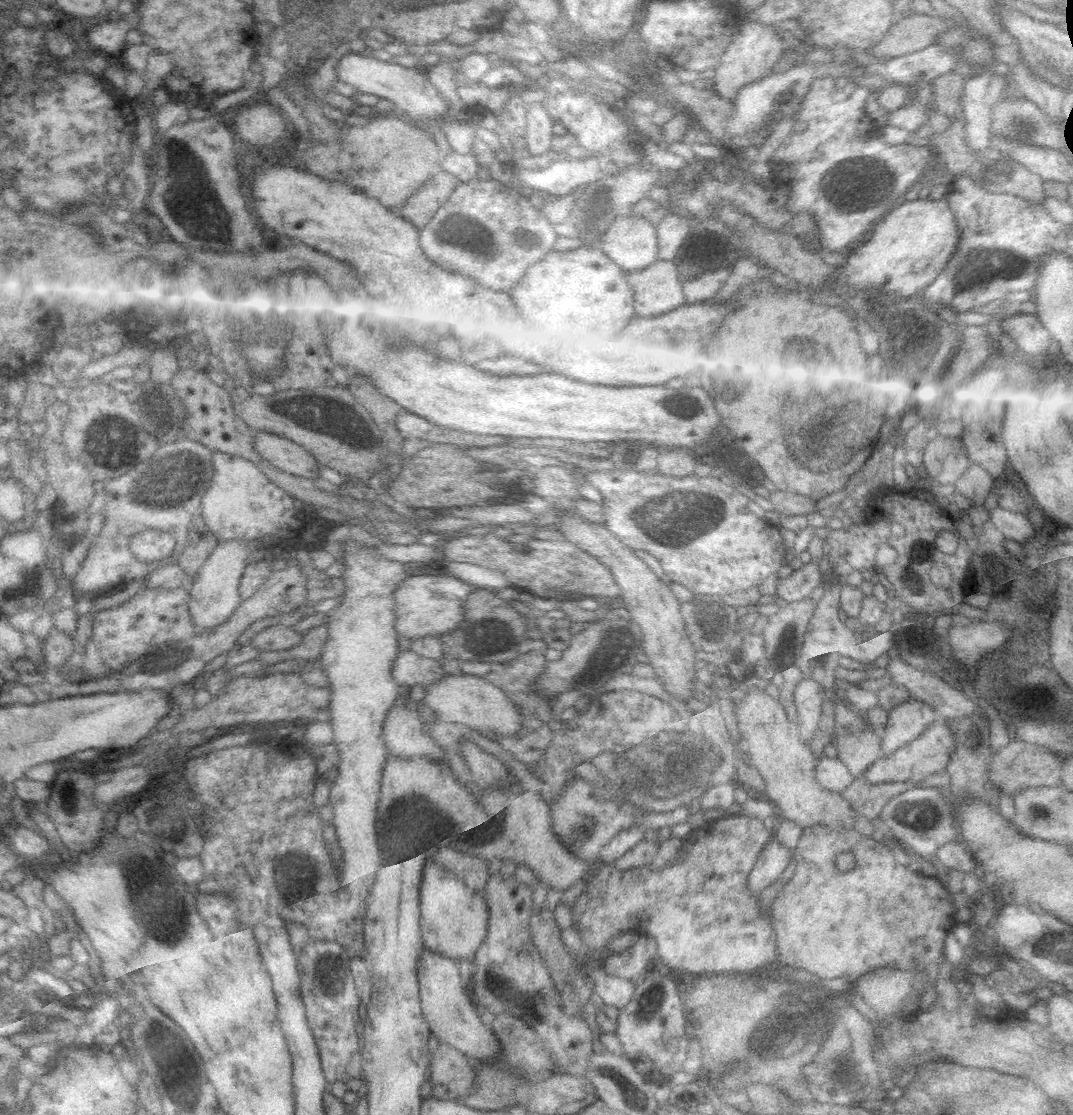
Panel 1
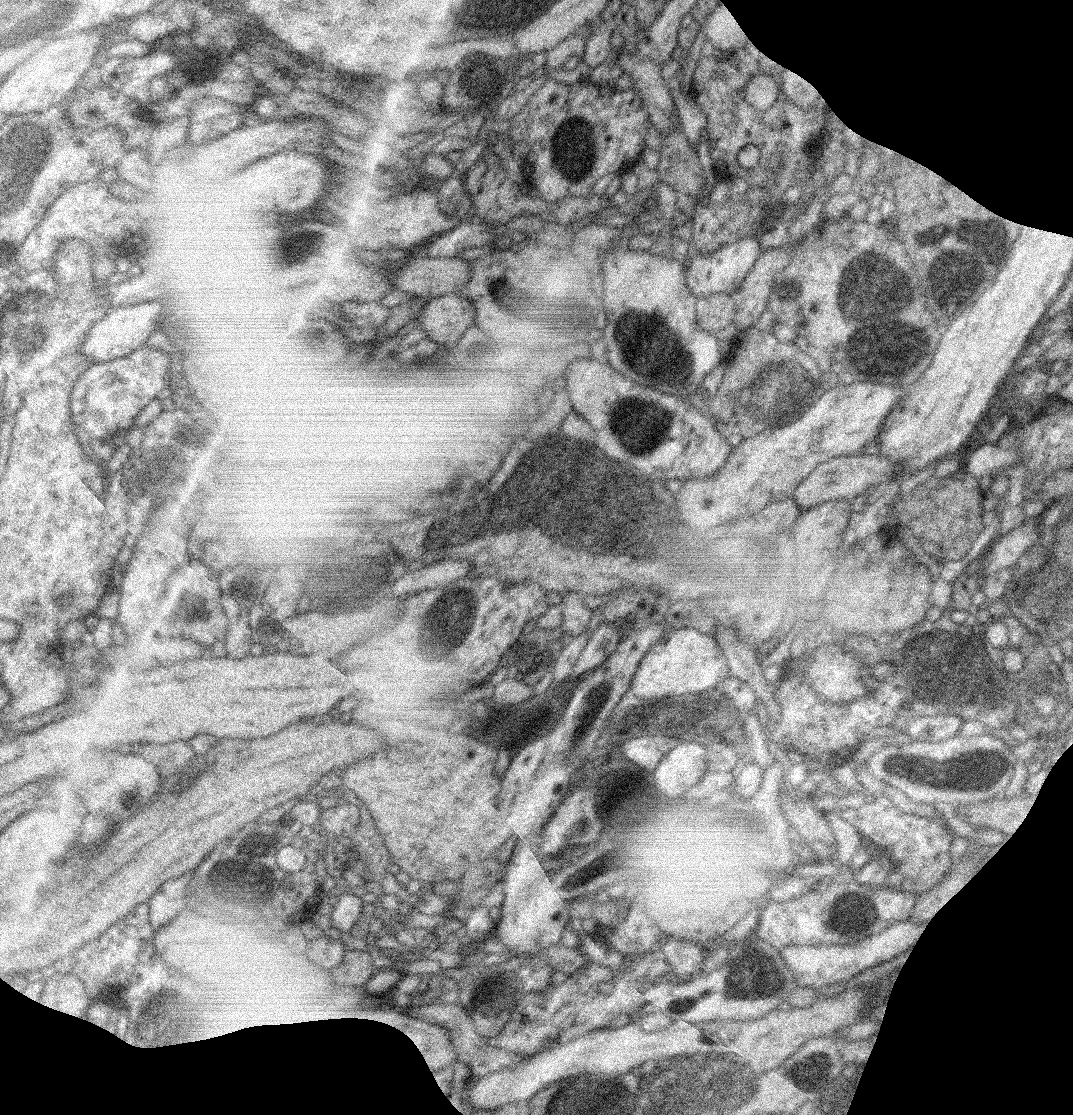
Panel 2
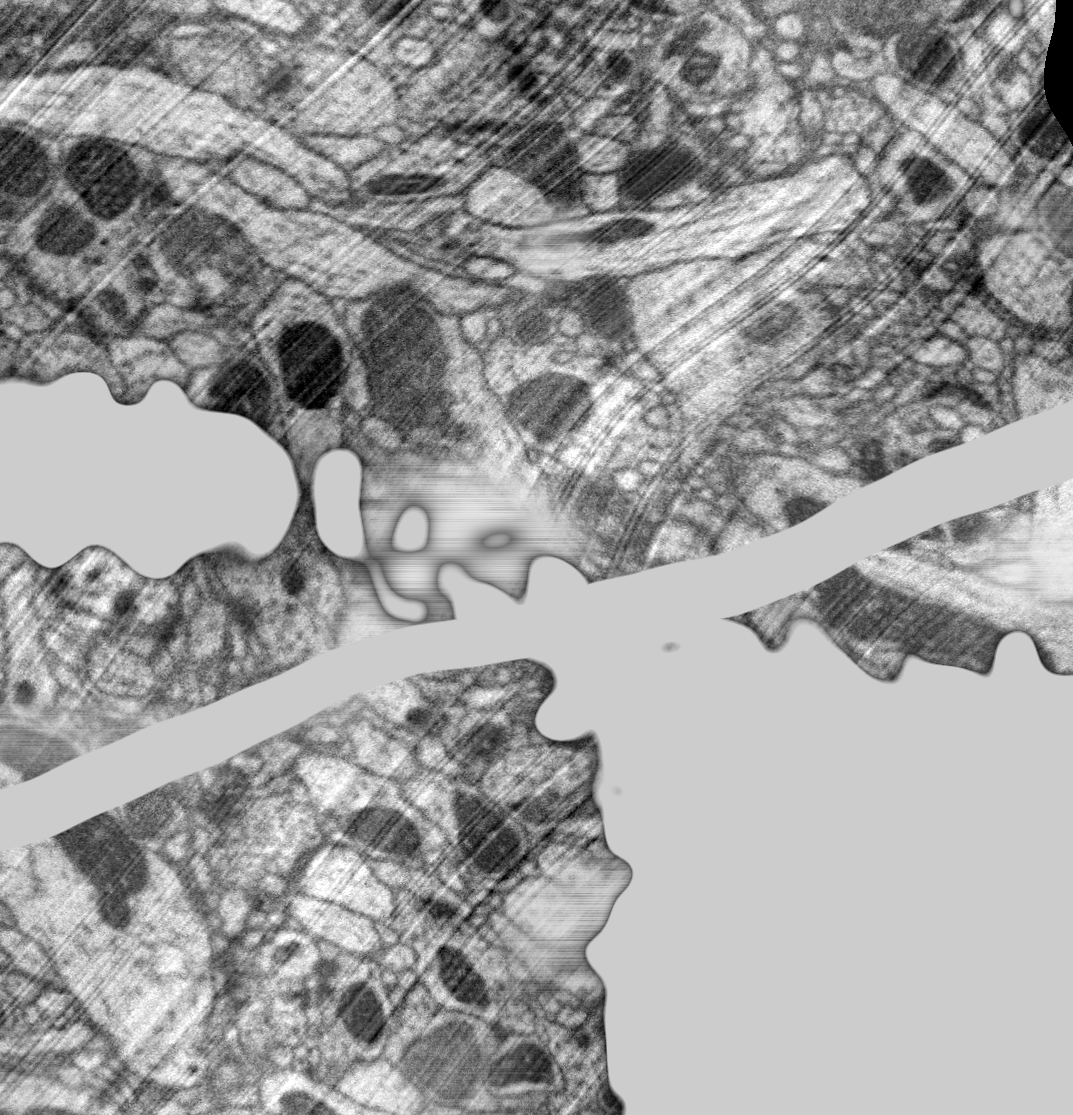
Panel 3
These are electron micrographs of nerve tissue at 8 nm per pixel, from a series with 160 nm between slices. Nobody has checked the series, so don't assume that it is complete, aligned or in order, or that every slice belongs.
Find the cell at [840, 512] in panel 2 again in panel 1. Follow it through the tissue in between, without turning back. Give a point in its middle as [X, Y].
[422, 207]

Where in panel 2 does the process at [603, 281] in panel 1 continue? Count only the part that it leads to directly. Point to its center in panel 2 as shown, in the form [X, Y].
[681, 661]

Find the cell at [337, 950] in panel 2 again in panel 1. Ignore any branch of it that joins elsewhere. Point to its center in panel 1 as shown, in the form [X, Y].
[975, 486]

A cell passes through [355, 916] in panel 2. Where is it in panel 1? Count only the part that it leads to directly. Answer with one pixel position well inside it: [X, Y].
[946, 460]

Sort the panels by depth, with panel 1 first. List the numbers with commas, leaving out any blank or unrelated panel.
1, 3, 2

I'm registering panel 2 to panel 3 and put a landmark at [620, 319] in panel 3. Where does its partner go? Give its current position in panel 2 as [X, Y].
[470, 727]

